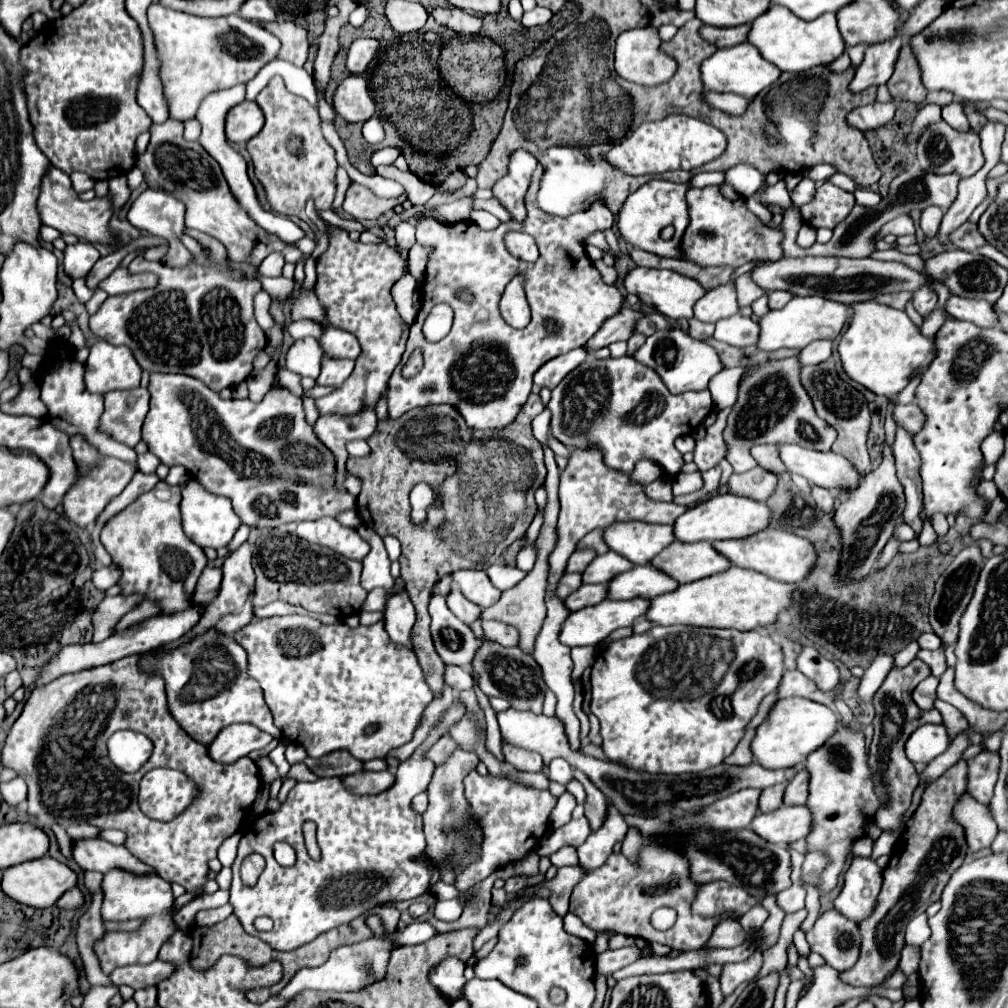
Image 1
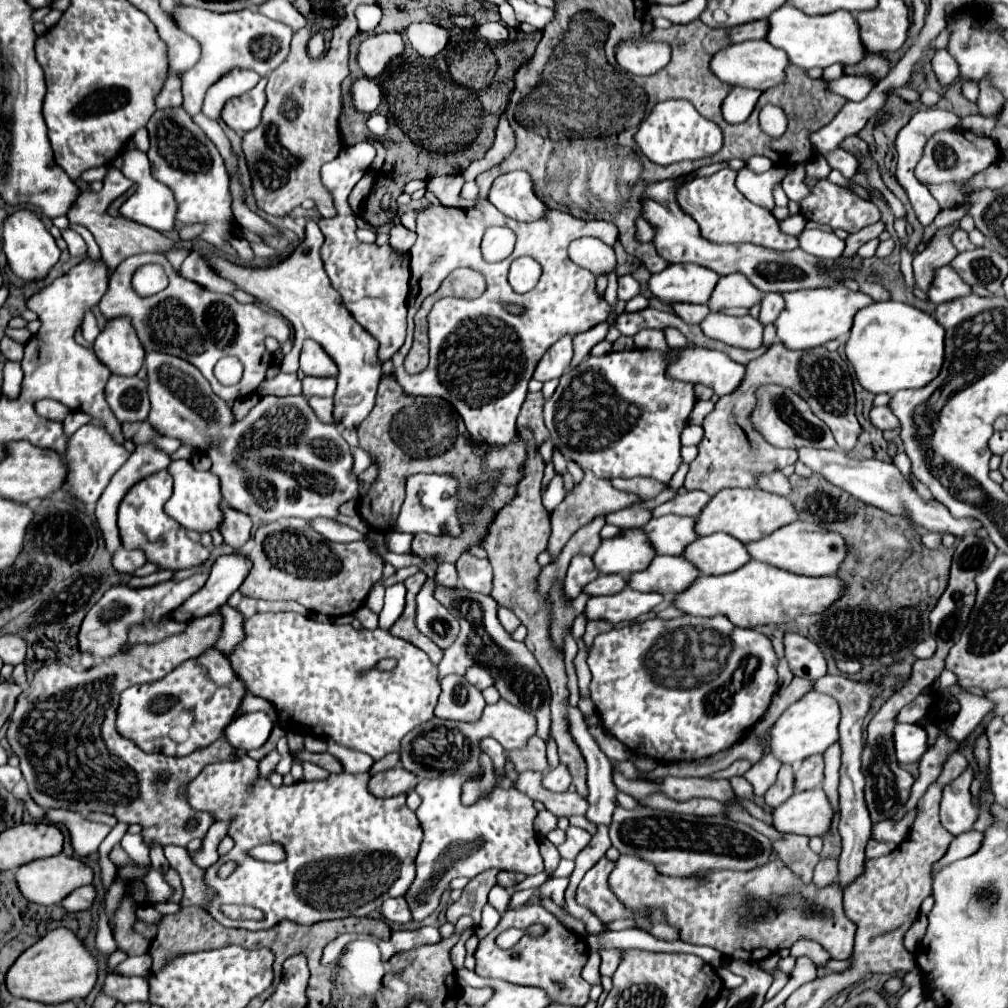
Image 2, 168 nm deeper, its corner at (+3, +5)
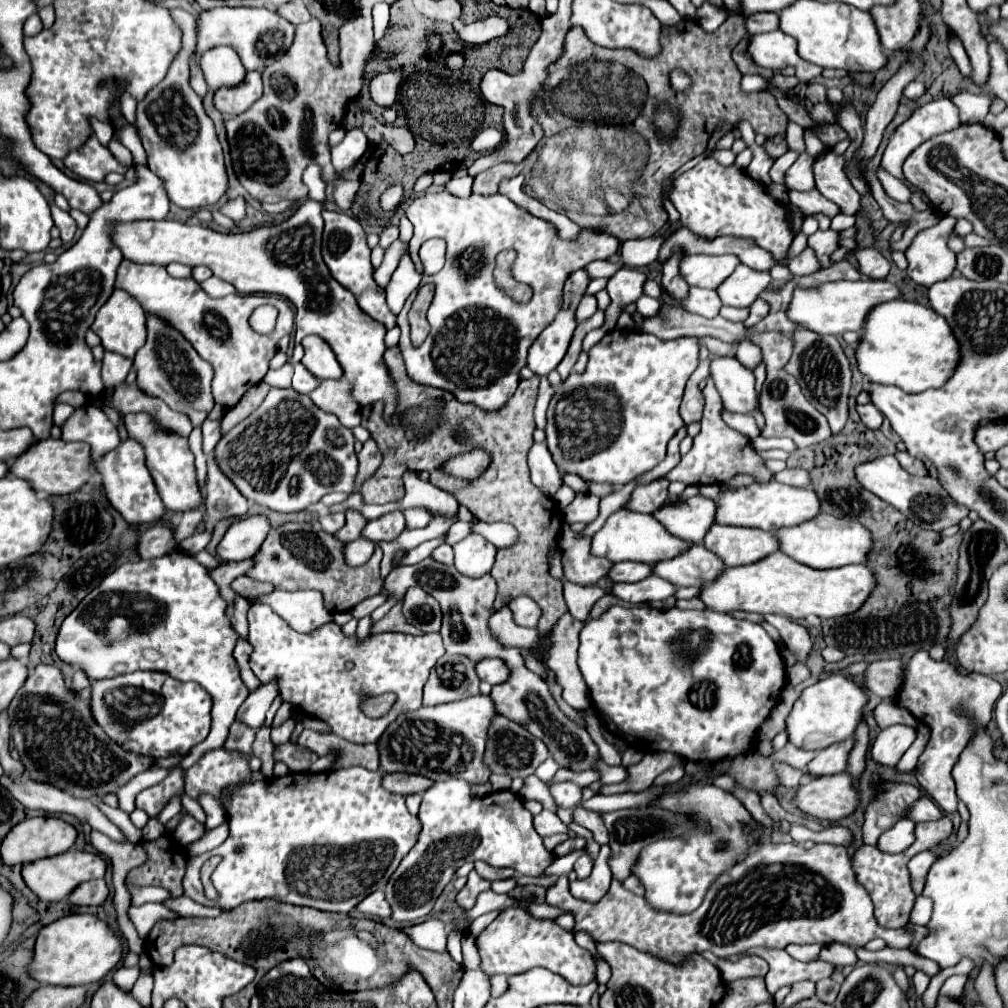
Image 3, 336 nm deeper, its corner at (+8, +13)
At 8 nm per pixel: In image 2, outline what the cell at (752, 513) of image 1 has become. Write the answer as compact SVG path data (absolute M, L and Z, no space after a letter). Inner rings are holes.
M723 489L711 499L711 503L697 517L697 533L711 535L723 531L743 543L751 543L763 539L765 535L793 521L797 521L797 511L787 497L765 493L761 489Z

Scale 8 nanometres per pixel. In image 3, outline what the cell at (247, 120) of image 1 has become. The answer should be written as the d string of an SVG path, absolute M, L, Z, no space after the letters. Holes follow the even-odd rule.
M250 71L242 85L236 87L220 87L214 93L214 107L228 115L236 117L252 107L254 101L262 97L262 77L260 71Z

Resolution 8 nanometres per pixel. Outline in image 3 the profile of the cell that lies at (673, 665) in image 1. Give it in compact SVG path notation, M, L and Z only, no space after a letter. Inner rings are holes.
M612 607L608 609L600 619L588 619L582 633L580 633L580 649L578 649L578 667L588 683L590 689L590 699L592 705L602 721L602 725L614 733L616 737L624 739L630 747L636 747L640 751L668 751L674 755L680 755L686 761L696 761L696 763L714 763L722 759L730 759L734 755L746 753L752 749L752 737L770 713L770 709L776 703L776 697L780 695L784 683L786 683L786 671L784 663L778 653L778 645L768 637L768 633L750 621L740 621L734 619L732 615L726 613L716 613L716 611L682 611L682 609L668 609L668 611L658 611L654 607Z

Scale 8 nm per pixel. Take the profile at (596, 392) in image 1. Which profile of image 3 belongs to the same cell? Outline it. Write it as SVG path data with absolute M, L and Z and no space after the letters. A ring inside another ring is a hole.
M614 329L610 333L606 333L592 349L590 349L590 359L588 359L588 365L586 365L586 371L584 373L570 373L568 379L564 379L552 399L550 399L550 405L548 405L548 427L546 427L546 443L548 443L548 449L556 461L556 465L560 467L562 473L576 473L584 479L590 479L590 481L598 481L598 483L612 483L612 485L626 485L628 481L632 481L636 475L656 467L660 461L664 461L666 457L666 447L668 447L668 441L676 435L676 431L680 427L684 427L684 421L678 413L676 417L676 407L680 409L680 401L682 401L682 393L684 393L684 387L686 387L686 381L688 377L694 373L694 369L698 367L698 343L694 337L678 337L678 339L672 339L672 341L662 341L654 335L644 335L644 333L638 333L638 331L620 331L620 329Z

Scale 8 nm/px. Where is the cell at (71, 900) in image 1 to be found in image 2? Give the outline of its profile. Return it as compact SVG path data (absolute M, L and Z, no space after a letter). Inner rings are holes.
M85 885L85 887L79 887L79 889L75 889L71 895L67 895L65 899L63 899L63 907L67 909L67 911L85 911L85 909L91 909L91 905L93 905L93 901L95 901L95 887L91 887L91 885Z

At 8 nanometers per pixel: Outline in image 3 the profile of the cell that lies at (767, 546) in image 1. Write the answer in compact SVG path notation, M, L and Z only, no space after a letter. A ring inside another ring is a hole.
M816 515L810 521L798 523L794 527L782 527L776 533L780 551L788 557L792 557L794 561L808 565L812 569L832 569L832 567L844 567L844 565L852 565L852 563L864 563L866 553L870 551L872 539L868 535L868 531L864 531L864 527L860 527L860 523L856 521L848 521L848 519L838 519L832 515Z

